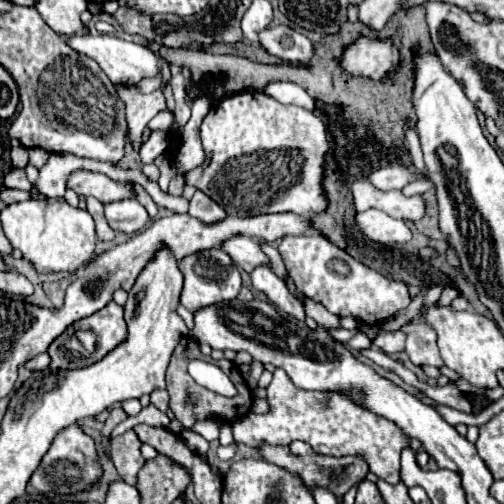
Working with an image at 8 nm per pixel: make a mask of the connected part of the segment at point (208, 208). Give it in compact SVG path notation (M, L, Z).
M196 192L194 198L190 200L190 216L196 216L198 220L210 224L210 222L216 222L216 220L222 220L226 216L226 212L212 200L208 198L204 192Z

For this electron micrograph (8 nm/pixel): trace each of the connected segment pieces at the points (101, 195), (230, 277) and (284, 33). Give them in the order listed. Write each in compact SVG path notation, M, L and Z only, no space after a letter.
M74 172L68 178L68 188L72 188L78 196L94 196L104 204L120 202L126 198L136 198L134 184L130 182L116 182L108 178L106 174L94 174L94 172Z
M212 248L208 252L196 252L178 262L178 268L184 276L184 288L180 294L180 304L190 312L198 312L206 306L234 300L240 292L240 272L234 266L232 258L222 248Z
M268 26L266 30L260 32L260 46L280 58L282 62L290 62L290 64L300 64L300 62L308 62L312 56L312 42L298 34L296 30L292 30L290 26Z

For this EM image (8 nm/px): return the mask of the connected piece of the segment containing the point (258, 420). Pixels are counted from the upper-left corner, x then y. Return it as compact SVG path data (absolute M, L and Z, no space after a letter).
M274 370L274 380L268 390L268 412L242 416L232 432L234 440L246 446L258 446L260 442L268 444L290 444L296 438L310 442L310 446L328 456L360 456L368 464L370 472L388 484L400 482L400 452L410 446L410 438L388 418L374 414L364 404L354 402L342 392L318 392L302 390L292 384L290 376L282 370Z

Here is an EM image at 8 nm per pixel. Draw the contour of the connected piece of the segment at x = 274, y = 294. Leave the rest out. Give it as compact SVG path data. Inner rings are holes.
M266 266L256 268L256 270L250 274L250 278L252 278L254 288L260 290L260 292L264 292L264 294L268 296L268 300L270 300L278 310L294 316L294 318L300 320L300 322L306 320L306 316L304 316L304 306L296 300L296 296L292 296L292 294L288 292L286 282L284 282L280 276L276 276L270 268L266 268Z

